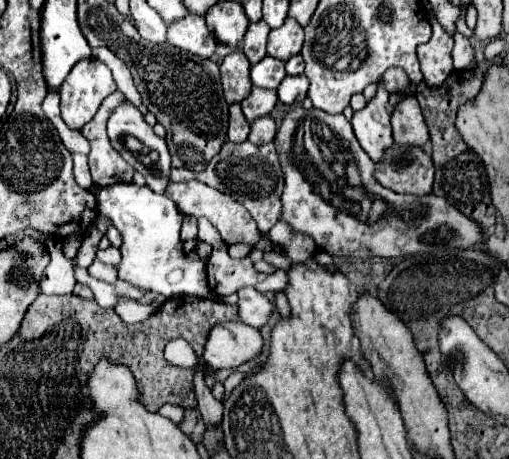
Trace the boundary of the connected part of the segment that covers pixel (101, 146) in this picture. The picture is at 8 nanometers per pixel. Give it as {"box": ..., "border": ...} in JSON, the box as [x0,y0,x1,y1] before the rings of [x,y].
{"box":[81,91,133,187],"border":[[[113,91],[99,107],[97,115],[81,129],[81,133],[87,137],[87,141],[91,143],[91,151],[89,151],[89,169],[93,175],[95,185],[99,187],[107,187],[111,183],[131,183],[133,179],[133,167],[129,163],[125,163],[125,159],[111,147],[105,125],[109,115],[121,105],[121,101],[125,99],[125,95],[121,91]]]}

